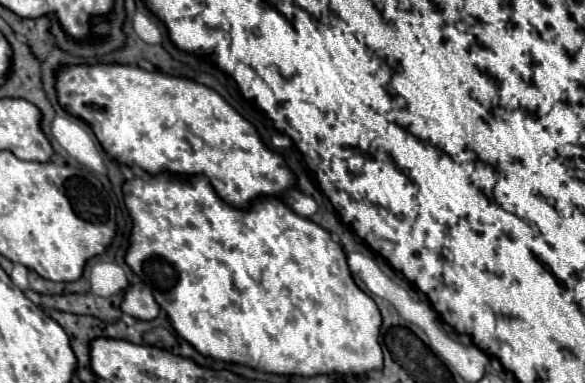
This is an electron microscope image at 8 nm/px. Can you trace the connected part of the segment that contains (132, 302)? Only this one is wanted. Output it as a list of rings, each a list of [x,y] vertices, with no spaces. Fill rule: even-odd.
[[[144,282],[132,284],[126,290],[120,308],[122,308],[124,314],[130,314],[130,316],[134,316],[138,320],[154,320],[158,316],[158,312],[160,312],[160,306],[152,296],[150,286],[144,284]]]

